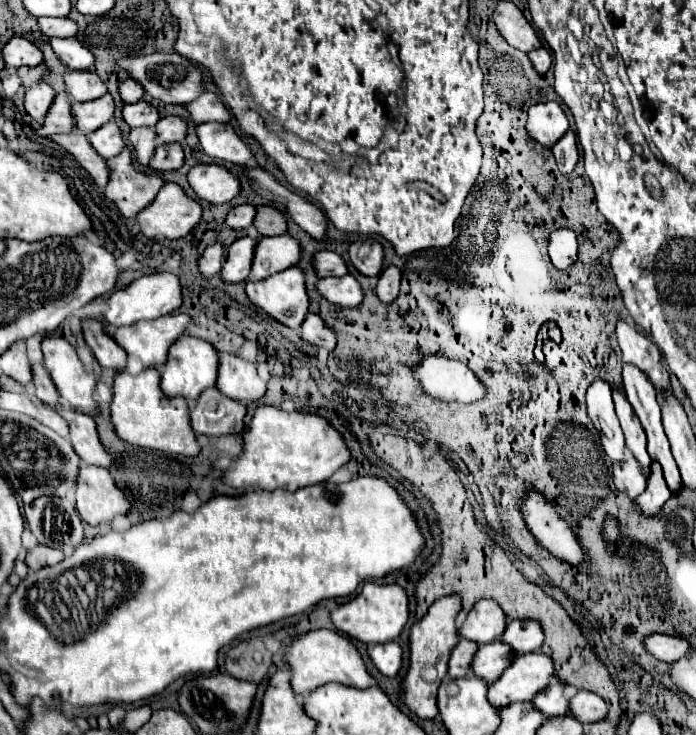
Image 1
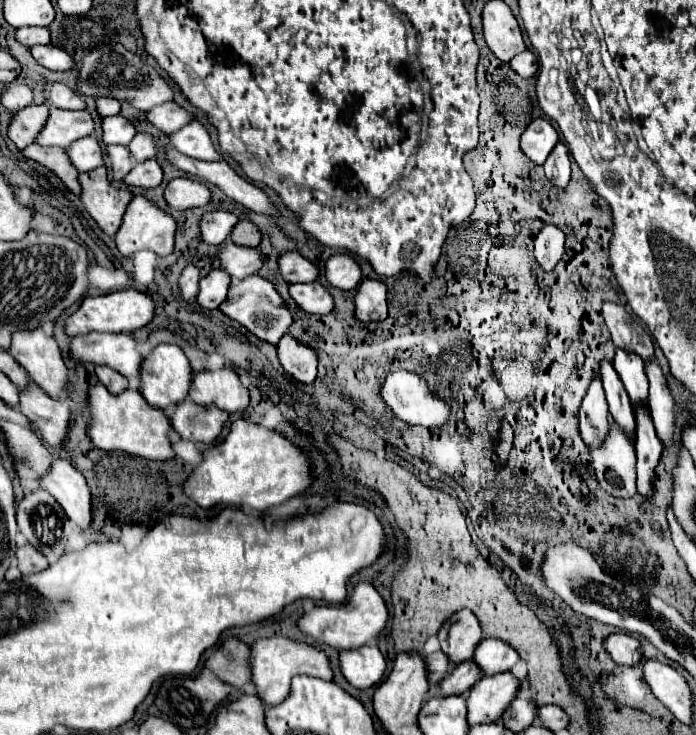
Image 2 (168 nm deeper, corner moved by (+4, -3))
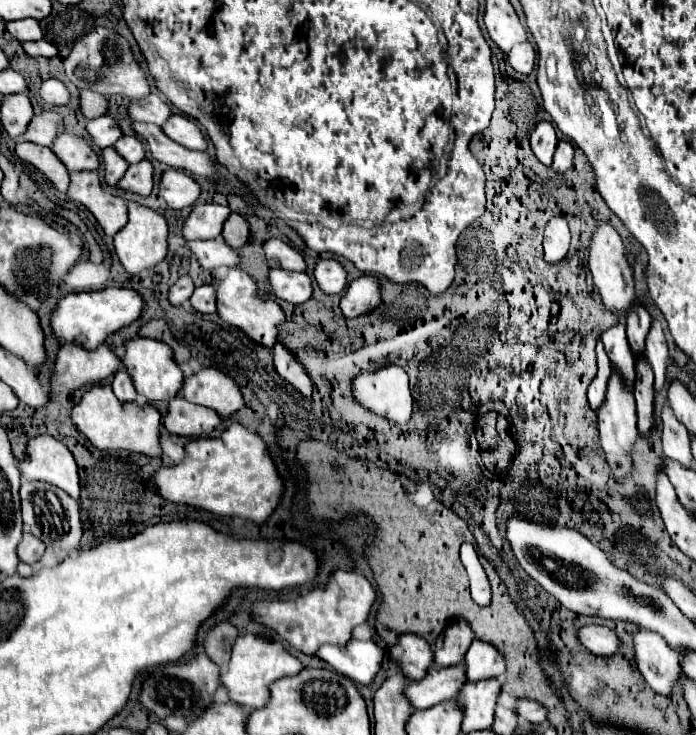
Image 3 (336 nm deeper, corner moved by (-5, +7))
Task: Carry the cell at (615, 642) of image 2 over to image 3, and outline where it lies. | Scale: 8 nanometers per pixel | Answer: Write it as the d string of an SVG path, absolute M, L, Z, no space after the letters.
M599 624L583 626L579 630L579 642L599 656L615 656L619 652L619 638L615 630Z

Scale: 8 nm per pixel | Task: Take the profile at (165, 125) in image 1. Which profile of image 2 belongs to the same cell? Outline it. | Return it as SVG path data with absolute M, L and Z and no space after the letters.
M136 134L132 138L132 142L128 144L128 150L130 150L130 156L134 162L144 162L144 160L150 160L156 156L156 144L152 140L152 136L148 134Z

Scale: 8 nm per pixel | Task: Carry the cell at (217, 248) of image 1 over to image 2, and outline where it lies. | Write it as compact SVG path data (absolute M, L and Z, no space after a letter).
M186 266L178 284L180 284L180 298L184 302L190 302L198 294L198 282L200 282L200 270L196 266Z

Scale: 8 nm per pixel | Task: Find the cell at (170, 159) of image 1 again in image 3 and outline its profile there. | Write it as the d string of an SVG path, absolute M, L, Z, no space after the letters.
M147 158L137 164L131 164L117 186L141 196L149 196L153 188L153 164Z

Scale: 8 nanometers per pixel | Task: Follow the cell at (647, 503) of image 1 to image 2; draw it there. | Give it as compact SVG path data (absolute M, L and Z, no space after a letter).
M636 406L636 432L634 432L634 450L636 450L636 472L638 472L638 494L652 494L654 472L662 454L662 442L654 430L650 410L646 406Z

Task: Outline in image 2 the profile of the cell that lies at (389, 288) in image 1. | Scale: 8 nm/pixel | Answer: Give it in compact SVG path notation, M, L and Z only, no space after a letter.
M362 280L354 296L354 316L360 322L380 322L388 316L386 304L386 286L380 280Z

